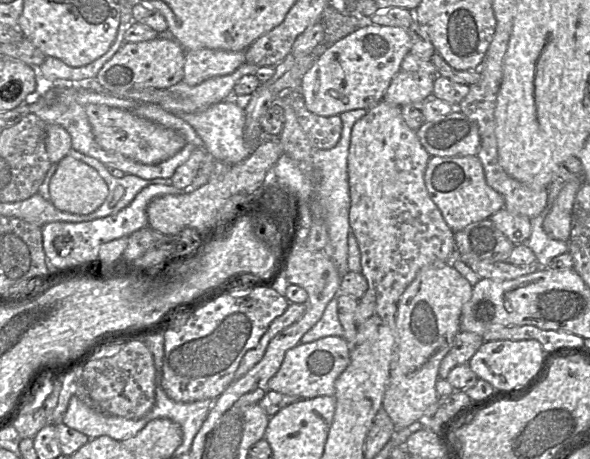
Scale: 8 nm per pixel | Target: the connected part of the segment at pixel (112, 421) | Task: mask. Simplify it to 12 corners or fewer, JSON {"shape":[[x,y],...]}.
{"shape":[[70,398],[62,423],[90,440],[122,442],[148,423],[126,419]]}

